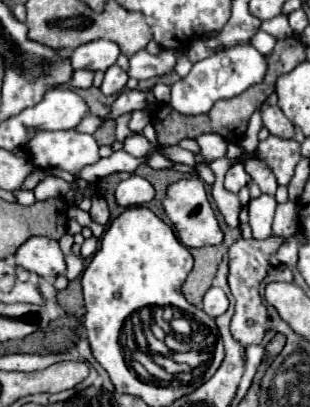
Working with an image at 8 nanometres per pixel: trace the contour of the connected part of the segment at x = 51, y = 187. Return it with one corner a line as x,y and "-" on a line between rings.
45,177
37,187
35,187
35,197
39,201
45,201
49,197
65,197
65,193
69,191
69,183
57,177

